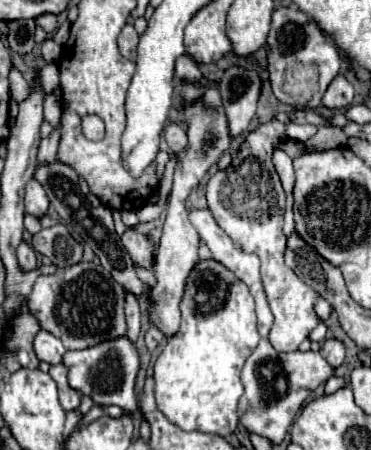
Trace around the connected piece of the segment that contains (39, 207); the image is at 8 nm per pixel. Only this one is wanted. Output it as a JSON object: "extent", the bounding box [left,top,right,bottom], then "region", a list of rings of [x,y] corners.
{"extent":[24,179,50,217],"region":[[[32,179],[26,185],[26,197],[24,199],[26,199],[26,213],[28,215],[34,215],[34,217],[46,215],[50,201],[48,201],[48,197],[44,193],[44,187],[36,179]]]}

